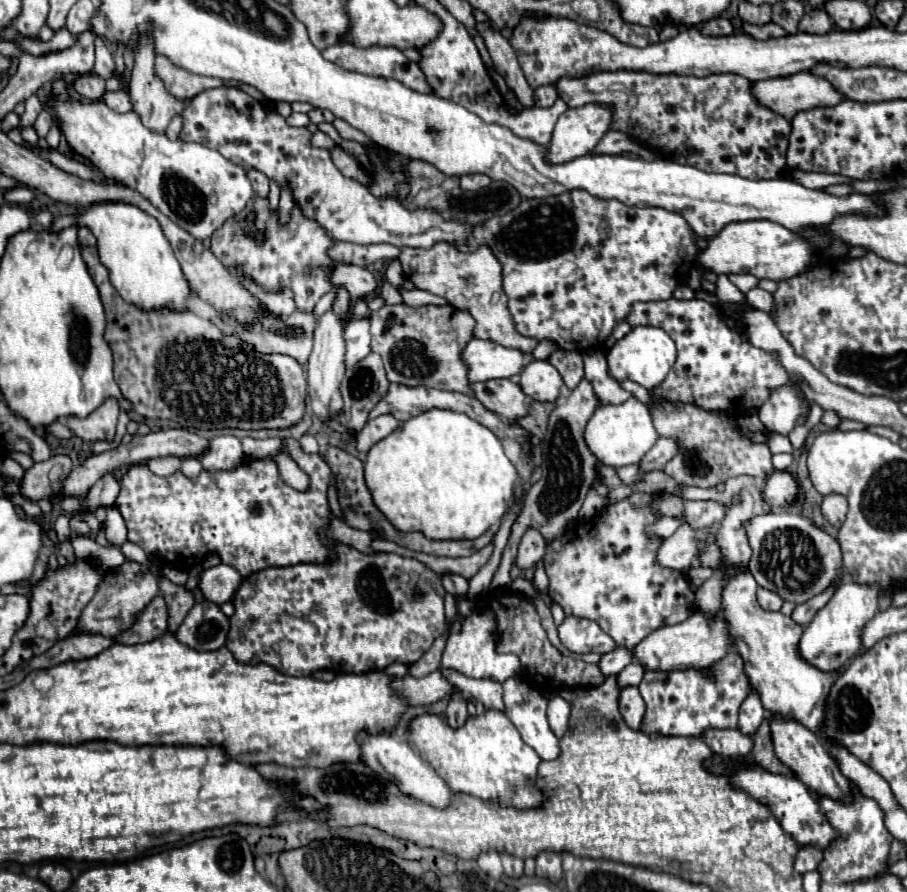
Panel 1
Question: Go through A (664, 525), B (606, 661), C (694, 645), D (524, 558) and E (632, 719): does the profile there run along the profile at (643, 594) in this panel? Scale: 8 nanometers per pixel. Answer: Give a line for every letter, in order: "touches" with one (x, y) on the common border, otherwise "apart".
A: touches (652, 536)
B: touches (625, 647)
C: touches (660, 627)
D: touches (544, 552)
E: apart

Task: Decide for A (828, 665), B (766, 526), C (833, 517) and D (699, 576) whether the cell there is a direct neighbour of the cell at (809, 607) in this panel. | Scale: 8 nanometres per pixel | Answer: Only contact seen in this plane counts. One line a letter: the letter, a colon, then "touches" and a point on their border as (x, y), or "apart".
A: touches (822, 608)
B: touches (816, 595)
C: apart
D: apart

